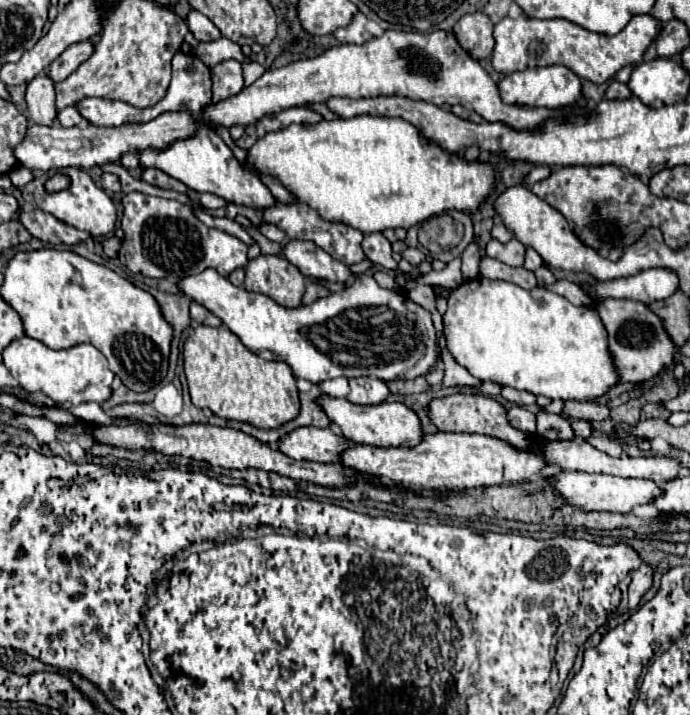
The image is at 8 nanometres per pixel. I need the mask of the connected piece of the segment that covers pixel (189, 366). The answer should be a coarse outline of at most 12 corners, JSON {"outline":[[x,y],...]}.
{"outline":[[226,326],[184,344],[192,404],[274,430],[300,414],[284,362]]}

